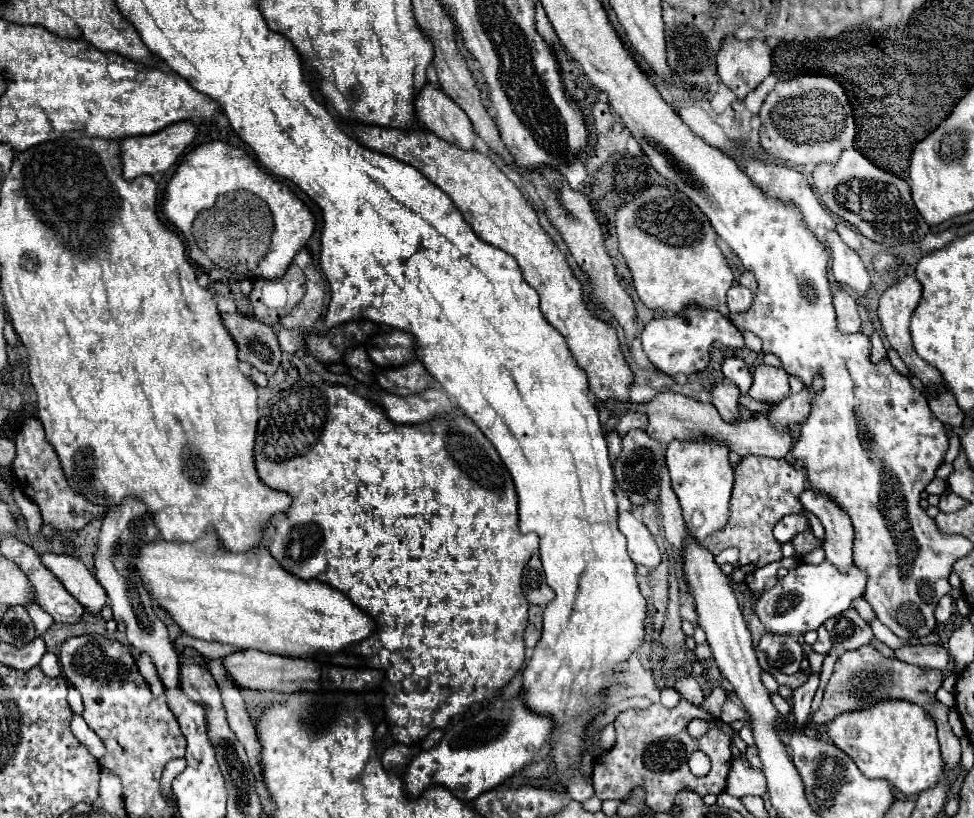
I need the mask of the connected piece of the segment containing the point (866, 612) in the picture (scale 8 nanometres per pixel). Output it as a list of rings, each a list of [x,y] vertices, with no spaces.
[[[856,598],[854,600],[854,604],[852,604],[856,610],[858,610],[858,614],[866,620],[866,622],[870,622],[870,620],[874,620],[876,616],[874,616],[874,610],[872,610],[872,606],[864,600],[864,598]]]

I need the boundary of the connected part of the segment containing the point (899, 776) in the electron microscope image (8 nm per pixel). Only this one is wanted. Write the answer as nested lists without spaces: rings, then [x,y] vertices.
[[[888,700],[872,708],[844,712],[826,726],[826,736],[854,760],[862,774],[868,778],[884,778],[906,796],[934,788],[946,772],[934,720],[912,702]]]

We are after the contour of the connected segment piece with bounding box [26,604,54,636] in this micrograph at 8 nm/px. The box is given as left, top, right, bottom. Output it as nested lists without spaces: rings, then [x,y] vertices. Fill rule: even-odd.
[[[32,604],[32,606],[26,606],[26,610],[28,610],[28,614],[32,616],[33,624],[36,624],[36,636],[40,636],[40,634],[44,634],[48,628],[50,628],[50,624],[54,622],[38,604]]]

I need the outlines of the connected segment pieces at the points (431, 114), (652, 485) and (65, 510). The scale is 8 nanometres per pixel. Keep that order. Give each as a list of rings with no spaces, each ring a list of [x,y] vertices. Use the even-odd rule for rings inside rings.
[[[426,84],[416,98],[416,118],[446,142],[462,150],[474,150],[476,132],[470,118],[452,102],[452,98],[432,84]]]
[[[632,430],[622,438],[620,456],[612,462],[620,490],[630,498],[634,508],[654,504],[660,496],[660,468],[664,466],[664,444],[650,438],[644,430]]]
[[[26,418],[20,432],[14,438],[16,444],[16,458],[14,458],[14,474],[18,478],[20,490],[38,504],[40,512],[42,512],[42,520],[58,526],[58,530],[62,532],[74,532],[74,530],[82,530],[88,522],[102,518],[106,514],[108,508],[92,504],[86,496],[74,492],[64,476],[60,458],[56,454],[56,450],[50,446],[50,442],[44,436],[44,428],[42,422],[38,418]]]

